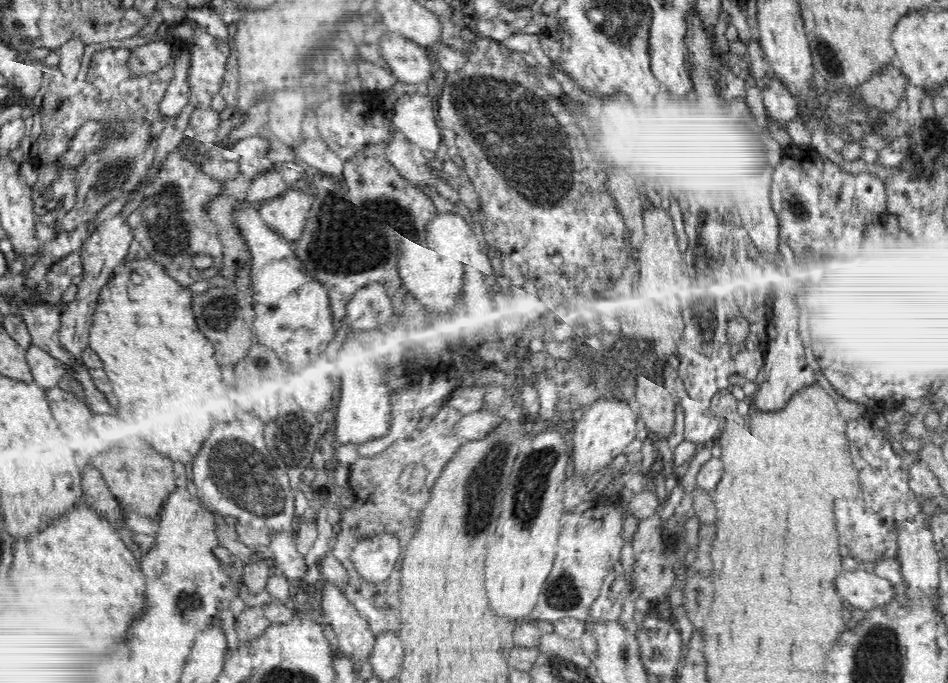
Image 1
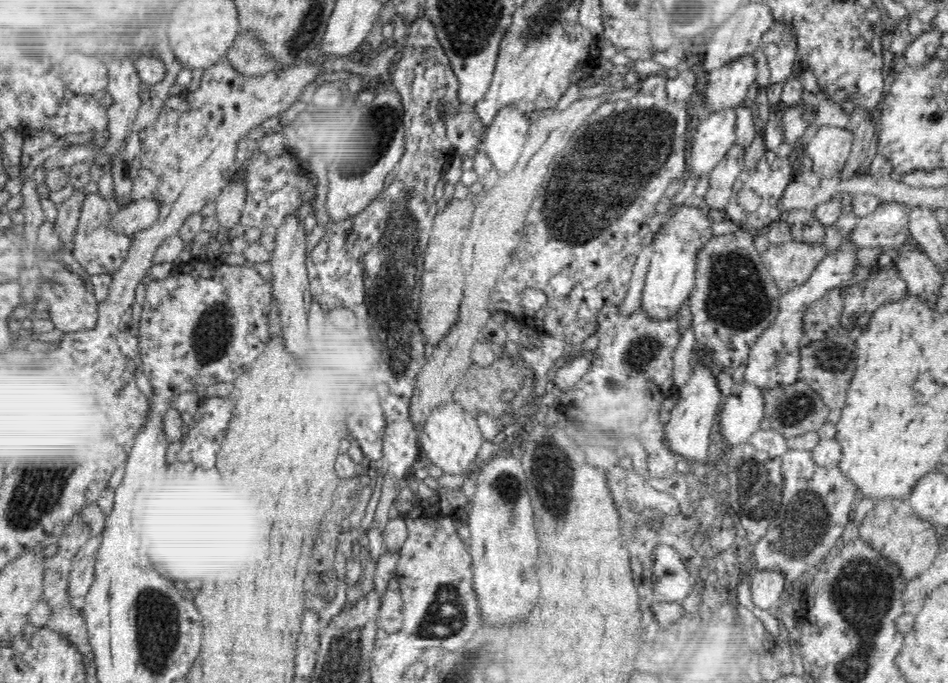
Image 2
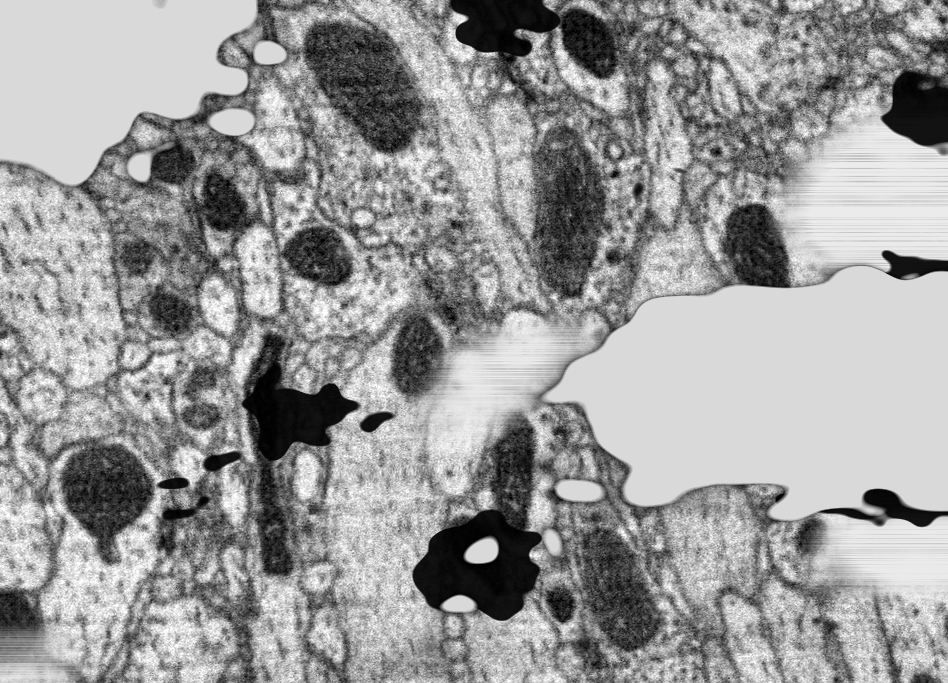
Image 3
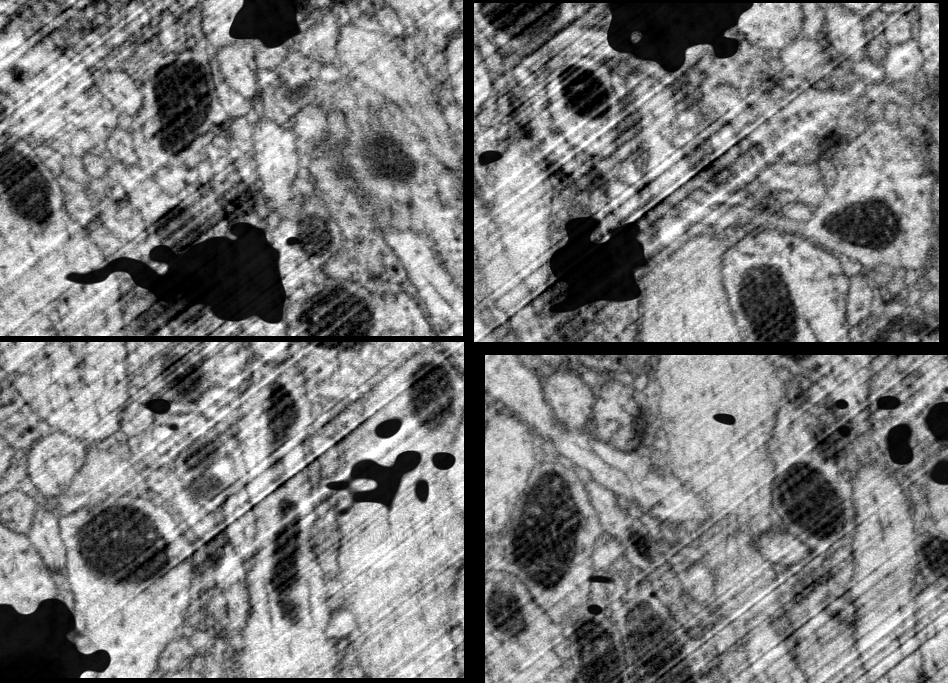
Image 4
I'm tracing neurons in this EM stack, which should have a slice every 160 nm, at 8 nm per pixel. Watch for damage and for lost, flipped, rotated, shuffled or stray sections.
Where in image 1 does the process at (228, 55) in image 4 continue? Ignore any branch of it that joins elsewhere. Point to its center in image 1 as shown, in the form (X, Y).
(412, 115)

